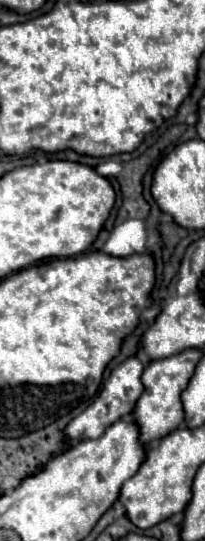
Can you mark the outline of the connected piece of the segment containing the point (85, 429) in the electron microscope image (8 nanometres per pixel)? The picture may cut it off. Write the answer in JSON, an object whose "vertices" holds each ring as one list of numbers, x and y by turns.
{"vertices":[[128,357,126,361,122,361,112,373,110,377,102,383,102,389,100,389,100,395,96,397,96,401,86,409,82,411,78,417,74,417,66,429,64,429,64,437,74,443,74,441,82,441,82,439,94,439,94,437,100,437,104,433,106,427,114,425,118,419,126,417,132,413,138,397,142,395,142,369,144,365,140,363,138,357]]}

